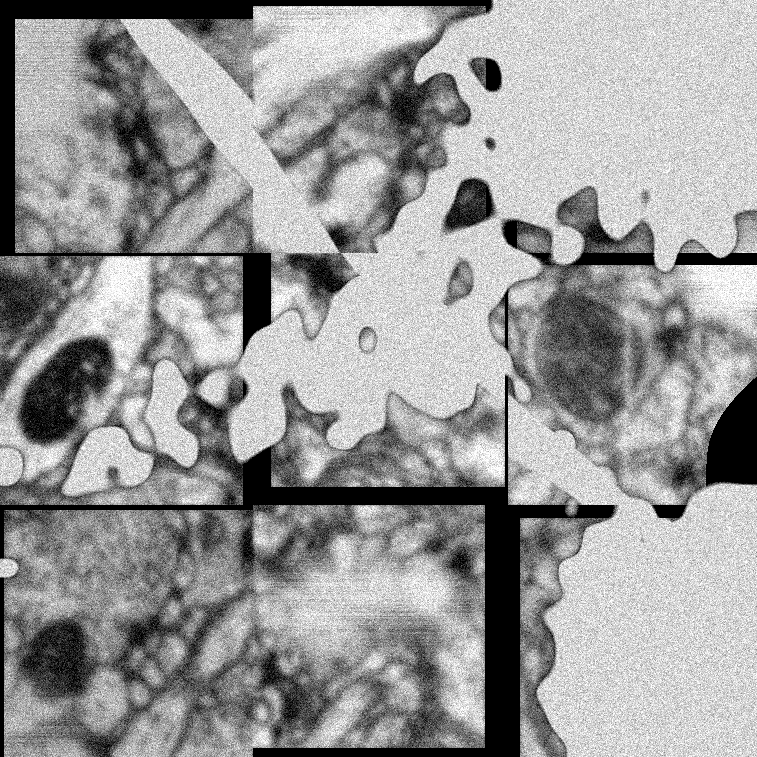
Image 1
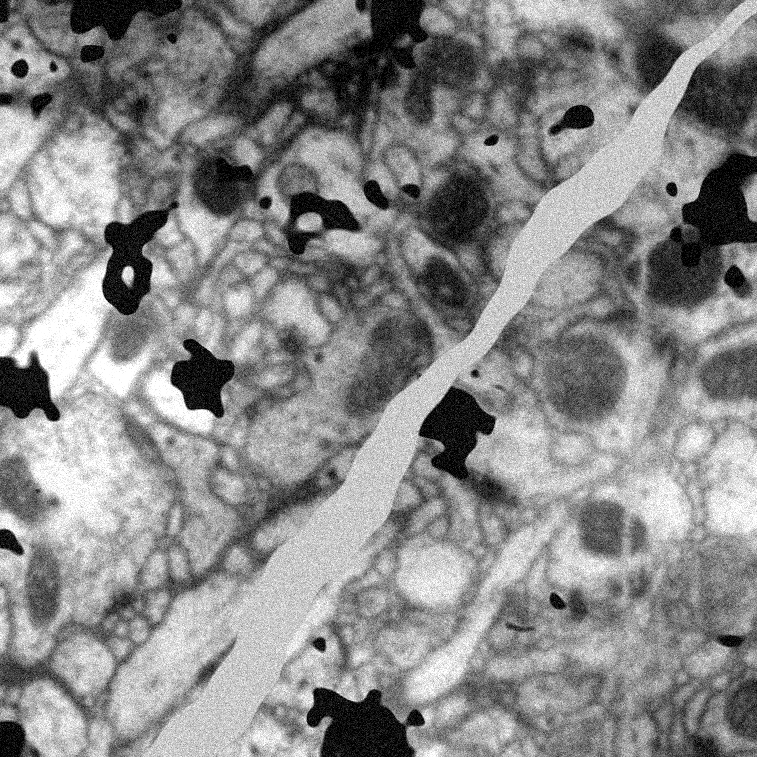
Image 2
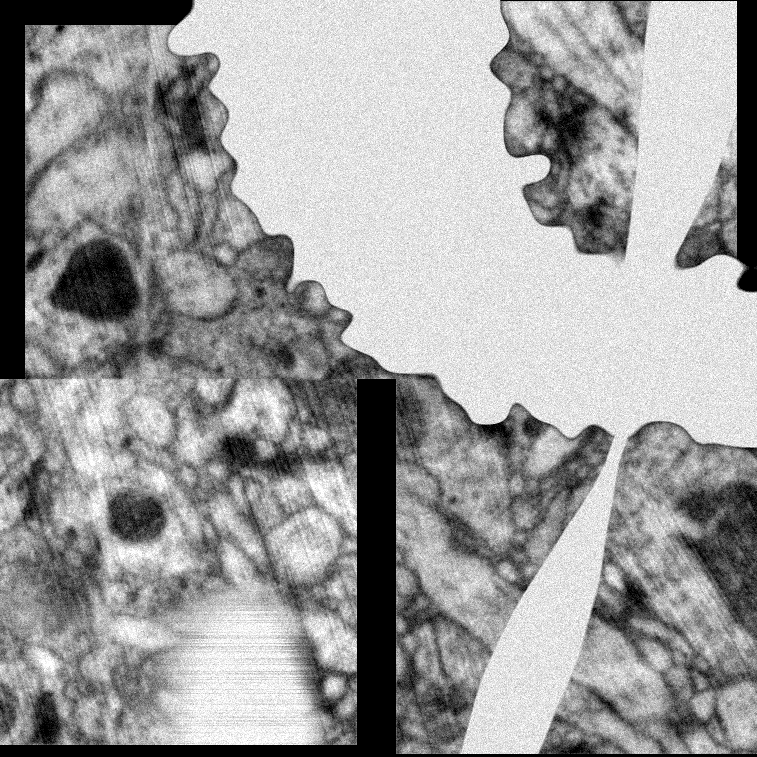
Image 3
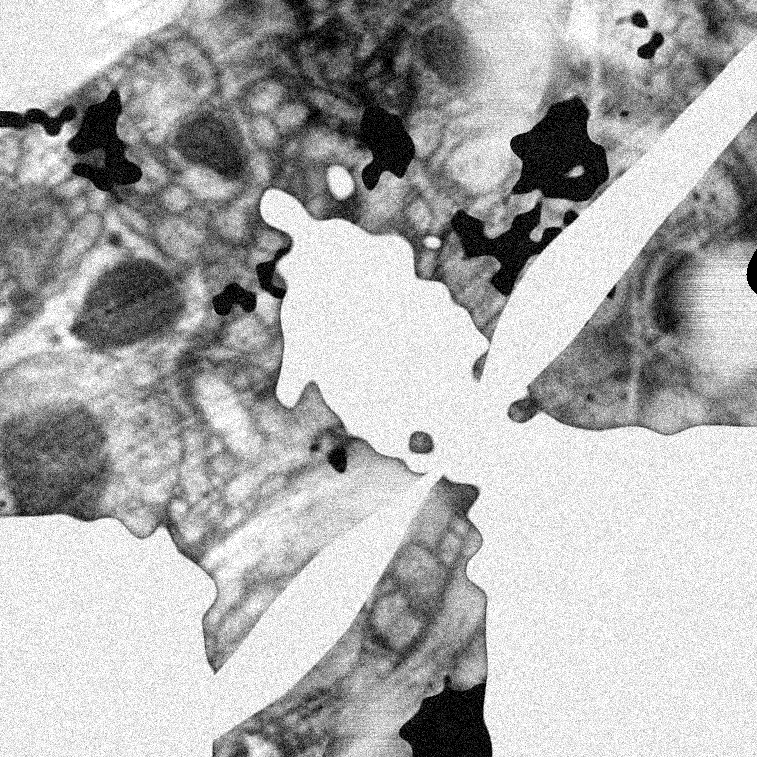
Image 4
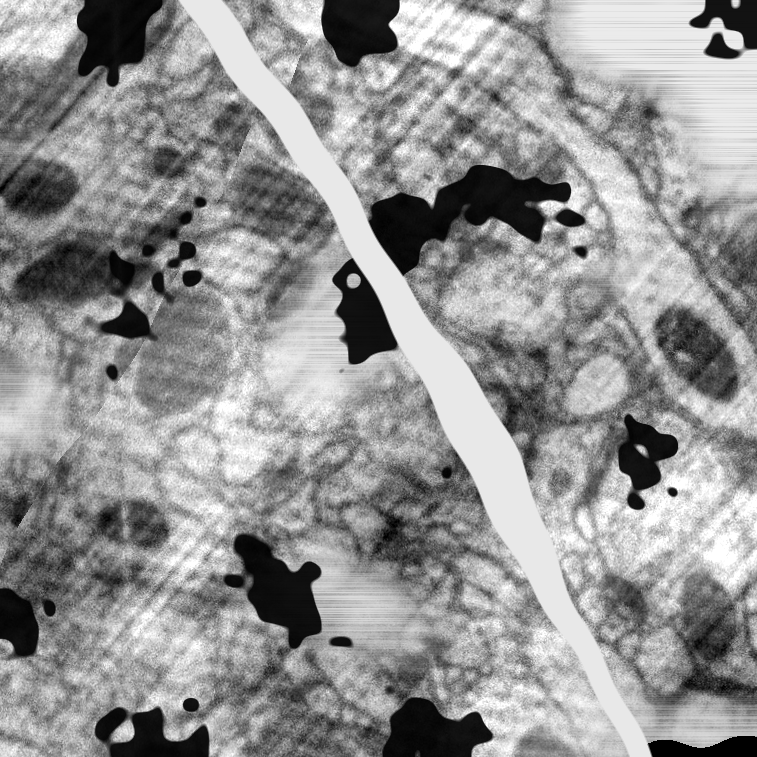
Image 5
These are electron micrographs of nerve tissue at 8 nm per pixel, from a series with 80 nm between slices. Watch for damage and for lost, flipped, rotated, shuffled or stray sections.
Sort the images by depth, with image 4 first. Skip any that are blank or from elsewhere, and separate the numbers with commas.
4, 3, 2, 5, 1

